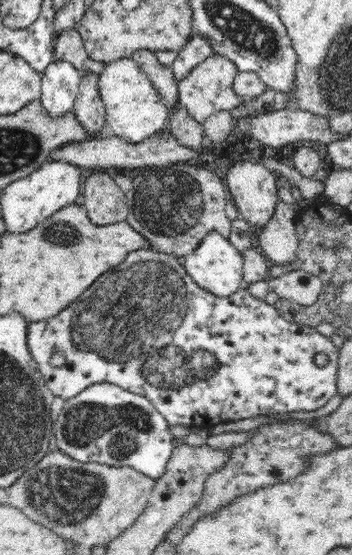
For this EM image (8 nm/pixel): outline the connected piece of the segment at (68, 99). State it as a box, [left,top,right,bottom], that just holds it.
[40,61,81,118]

